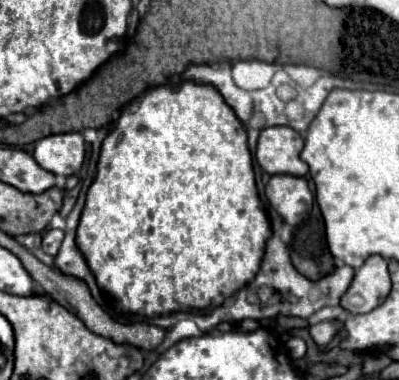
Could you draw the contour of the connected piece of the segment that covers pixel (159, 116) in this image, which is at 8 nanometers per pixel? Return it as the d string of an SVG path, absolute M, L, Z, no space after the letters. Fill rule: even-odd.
M181 83L179 87L153 87L123 107L115 129L103 141L97 177L87 191L85 209L81 213L81 223L77 229L77 247L81 249L89 269L93 271L99 289L117 303L121 303L117 305L119 313L155 319L159 315L169 315L177 311L209 311L223 305L257 275L261 257L265 255L265 241L269 239L269 233L271 225L265 211L261 209L261 201L255 189L255 173L247 147L247 131L243 123L235 117L233 109L211 85Z

